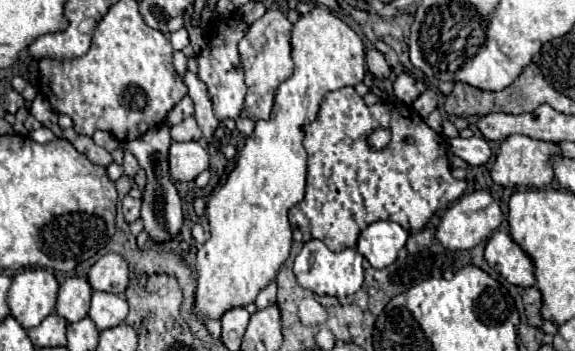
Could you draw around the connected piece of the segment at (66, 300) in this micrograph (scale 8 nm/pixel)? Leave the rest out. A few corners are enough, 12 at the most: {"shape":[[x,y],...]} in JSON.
{"shape":[[84,276],[66,278],[56,312],[68,322],[88,314],[92,286]]}

